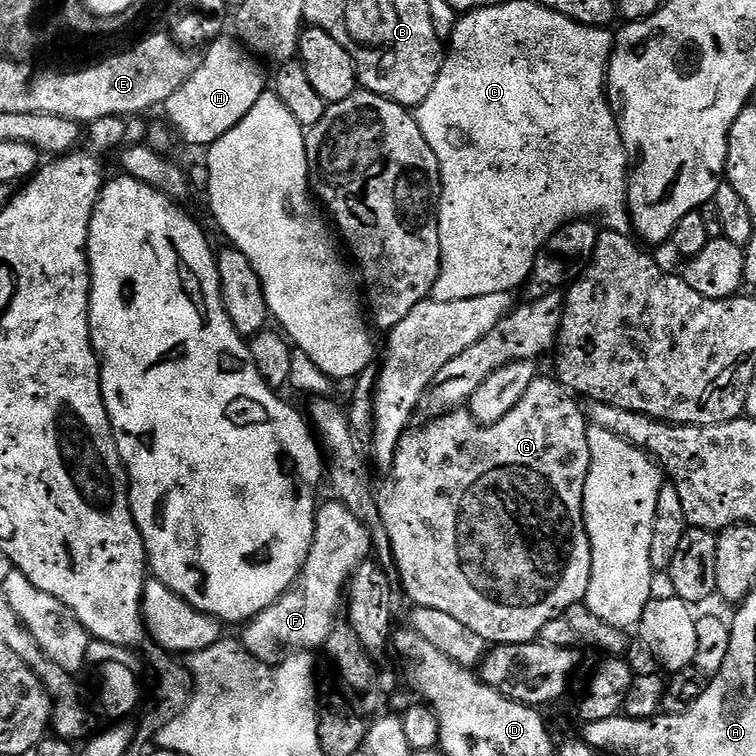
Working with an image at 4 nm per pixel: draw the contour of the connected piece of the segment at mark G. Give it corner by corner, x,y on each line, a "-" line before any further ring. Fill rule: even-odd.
537,375
536,380
530,382
530,390
518,398
518,406
514,406
506,418
493,424
478,423
471,411
463,406
445,416
429,419
425,428
409,427
400,440
392,467
387,469
384,485
378,488
378,510
382,514
386,534
390,534
394,565
400,570
400,578
413,605
450,614
450,618
462,622
466,630
478,634
492,646
528,644
537,639
548,622
563,617
570,606
583,601
592,577
592,547
584,525
584,491
592,465
588,441
590,420
585,409
584,412
580,409
581,401
559,379
549,376

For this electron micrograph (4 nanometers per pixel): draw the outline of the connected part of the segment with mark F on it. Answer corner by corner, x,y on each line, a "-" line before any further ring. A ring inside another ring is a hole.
335,498
329,500
329,504
321,503
317,507
316,529
310,554
296,581
269,608
262,610
255,618
243,625
242,647
260,660
275,661
285,650
323,649
324,643
328,641
333,628
338,623
336,615
339,612
341,615
342,601
345,599
346,589
352,576
373,555
372,535
369,534
368,527
343,502

